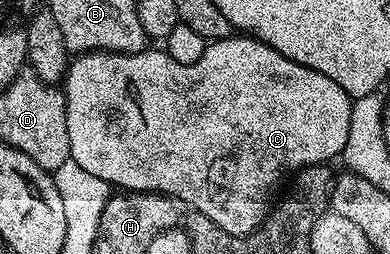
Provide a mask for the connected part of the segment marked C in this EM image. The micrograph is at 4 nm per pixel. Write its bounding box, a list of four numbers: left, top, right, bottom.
[65,35,352,237]

